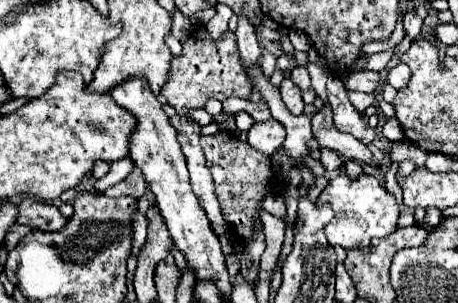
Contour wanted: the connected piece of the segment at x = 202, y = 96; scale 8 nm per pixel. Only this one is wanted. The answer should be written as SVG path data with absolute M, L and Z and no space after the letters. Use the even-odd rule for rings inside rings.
M197 26L191 34L181 38L183 52L179 58L171 60L171 78L161 88L161 94L177 110L179 116L187 116L187 112L193 108L203 108L211 96L217 100L225 100L229 96L235 98L251 96L251 82L239 62L235 34L223 32L219 40L211 40L211 36L203 34L203 28L205 26ZM199 28L201 28L201 40L199 40Z

